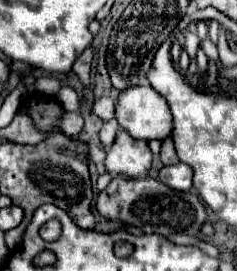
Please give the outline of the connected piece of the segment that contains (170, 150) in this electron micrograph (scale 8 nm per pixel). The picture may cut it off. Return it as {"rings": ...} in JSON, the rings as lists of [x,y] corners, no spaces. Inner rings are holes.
{"rings":[[[170,137],[162,141],[160,157],[162,157],[162,163],[164,163],[164,165],[174,165],[174,163],[178,163],[178,157],[176,157],[176,151],[174,151],[174,143],[172,143]]]}

